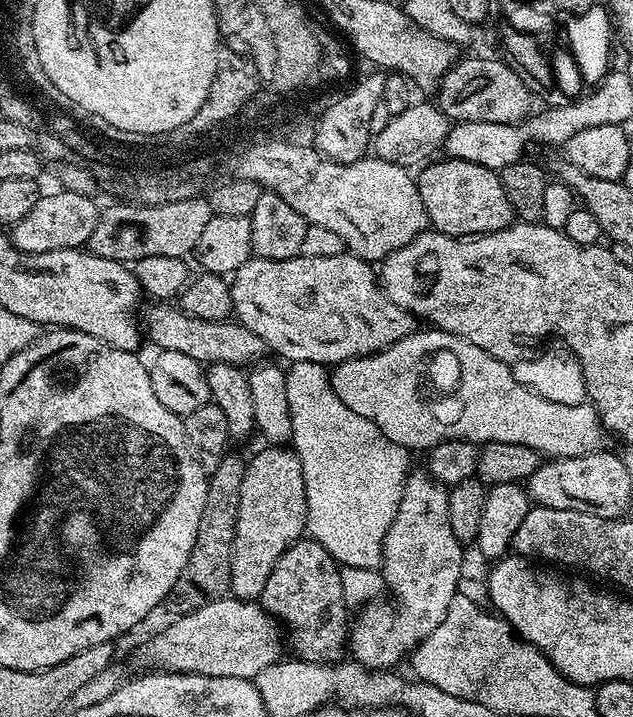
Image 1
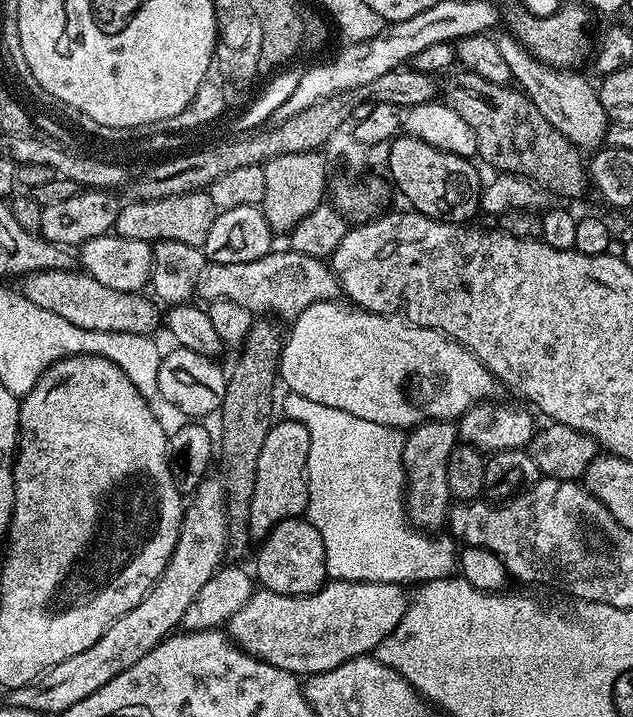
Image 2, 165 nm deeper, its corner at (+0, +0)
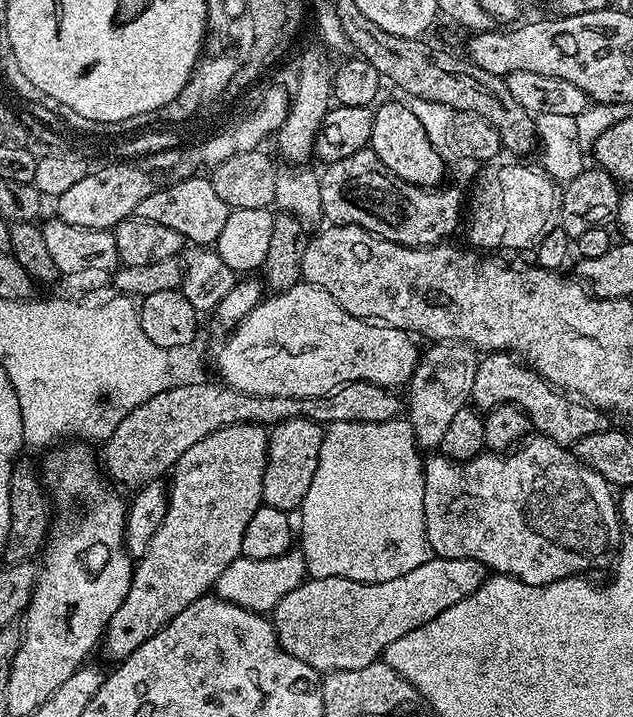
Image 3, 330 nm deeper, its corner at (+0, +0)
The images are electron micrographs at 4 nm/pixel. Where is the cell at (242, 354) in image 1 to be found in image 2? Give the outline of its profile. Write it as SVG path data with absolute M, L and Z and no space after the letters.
M55 268L44 272L29 272L19 281L18 291L30 302L34 302L34 306L42 306L42 310L50 310L50 314L58 314L58 318L66 318L66 322L82 326L82 330L152 336L160 320L162 324L162 312L159 312L161 309L155 299L138 292L110 290L110 286L94 282L94 278L90 278L83 270Z

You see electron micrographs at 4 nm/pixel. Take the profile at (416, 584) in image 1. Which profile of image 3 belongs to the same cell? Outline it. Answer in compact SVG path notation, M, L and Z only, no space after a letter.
M436 342L428 346L428 349L423 349L414 374L406 385L406 419L421 449L439 449L454 414L458 414L458 410L469 403L477 363L477 349L467 342Z

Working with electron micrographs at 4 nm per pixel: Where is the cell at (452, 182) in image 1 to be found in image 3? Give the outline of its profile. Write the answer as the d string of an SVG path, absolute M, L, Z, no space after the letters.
M392 100L389 104L381 103L372 113L374 128L372 130L371 150L376 157L398 178L414 186L434 188L445 183L444 160L441 149L434 146L427 137L426 130L418 122L417 116L407 103Z

